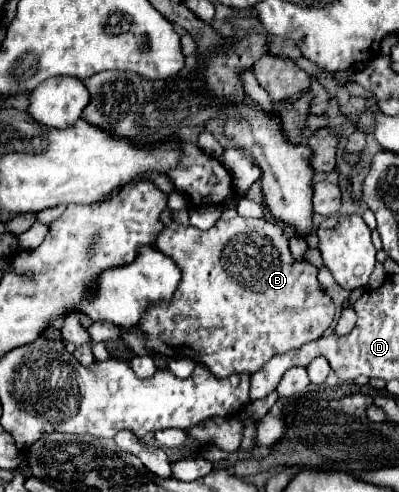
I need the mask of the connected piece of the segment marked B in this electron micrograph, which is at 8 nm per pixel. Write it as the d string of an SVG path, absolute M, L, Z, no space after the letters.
M236 216L228 222L224 220L218 220L210 230L198 230L194 226L168 226L164 228L158 238L156 238L156 248L170 256L180 272L182 272L182 280L174 292L174 296L170 300L166 300L164 304L166 306L154 306L150 304L144 312L142 312L142 318L140 318L140 330L144 332L144 338L146 338L146 348L154 354L162 354L162 356L168 356L168 358L190 358L202 366L206 366L216 378L226 378L230 374L254 374L256 370L262 368L262 364L266 364L272 356L276 356L278 352L288 352L288 350L294 350L294 348L300 348L304 346L306 342L312 342L320 336L324 336L324 332L330 328L332 324L332 318L334 318L334 302L332 298L328 296L328 292L320 286L318 282L318 268L312 266L310 262L300 262L296 260L290 250L288 250L288 236L284 232L284 228L280 224L276 224L274 220L268 220L268 218L242 218L242 216Z

